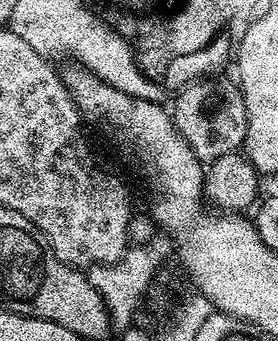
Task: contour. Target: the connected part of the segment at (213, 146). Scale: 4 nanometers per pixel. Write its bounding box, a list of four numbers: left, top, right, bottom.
[173,77,247,165]

